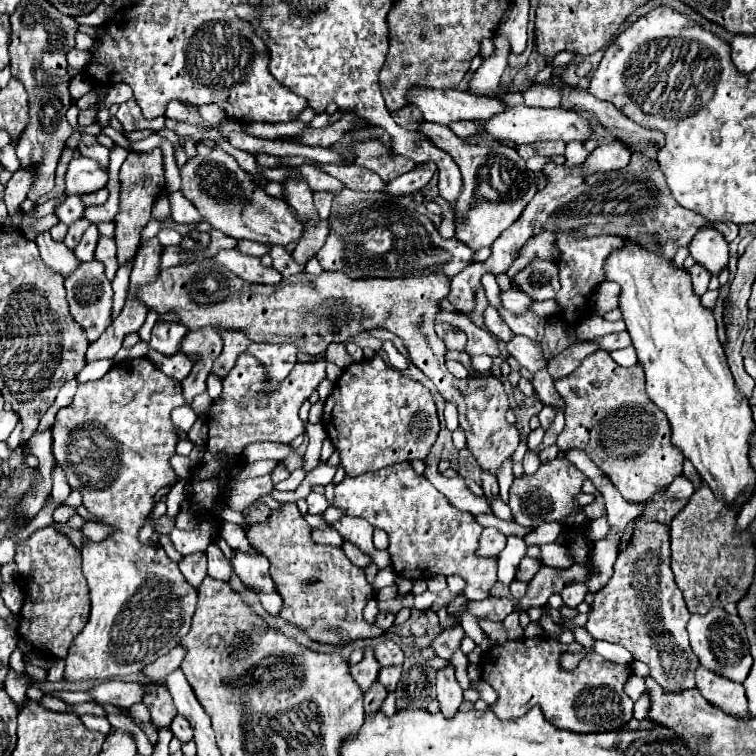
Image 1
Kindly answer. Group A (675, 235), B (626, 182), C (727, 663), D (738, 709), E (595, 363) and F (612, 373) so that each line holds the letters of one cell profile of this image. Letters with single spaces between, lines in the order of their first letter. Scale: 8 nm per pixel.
A B
C
D
E F

